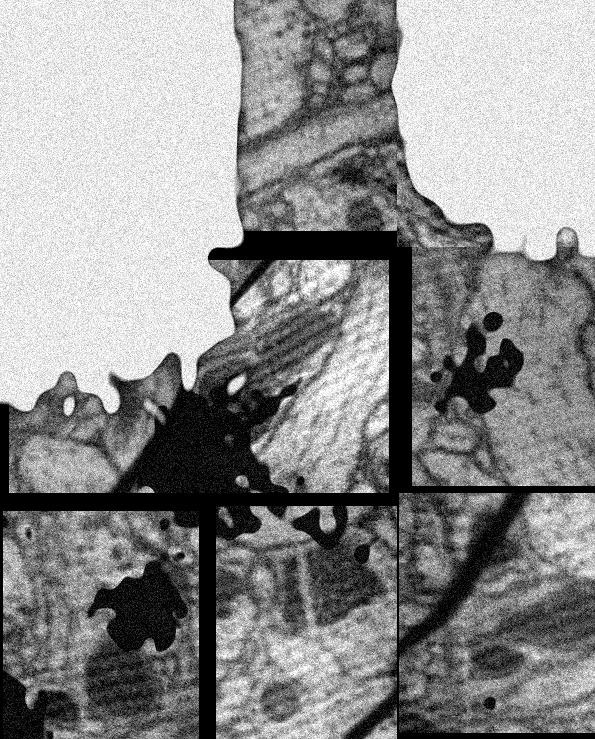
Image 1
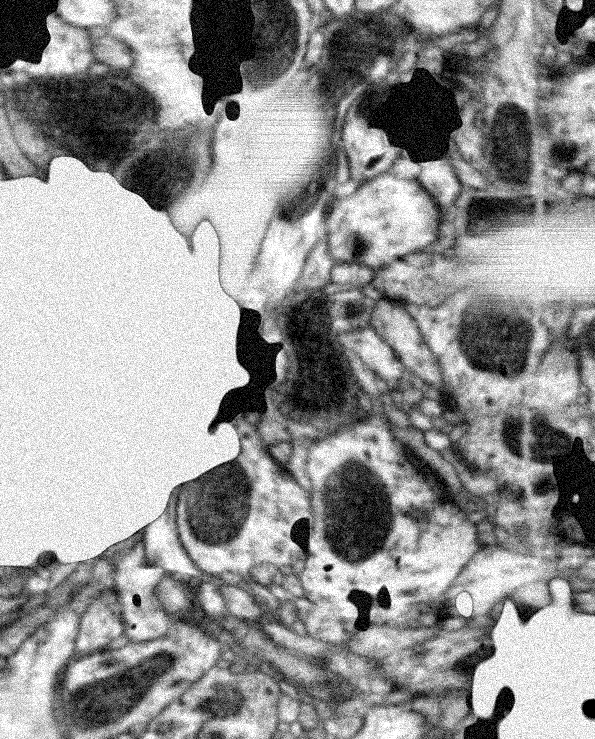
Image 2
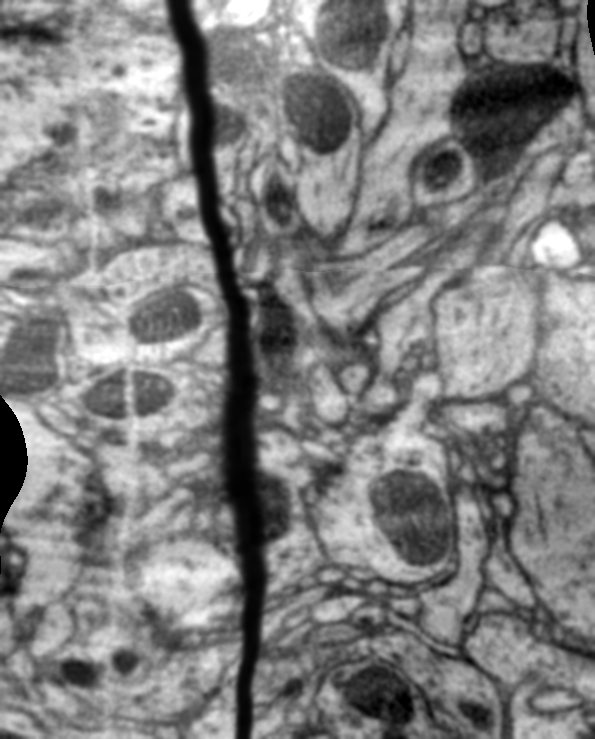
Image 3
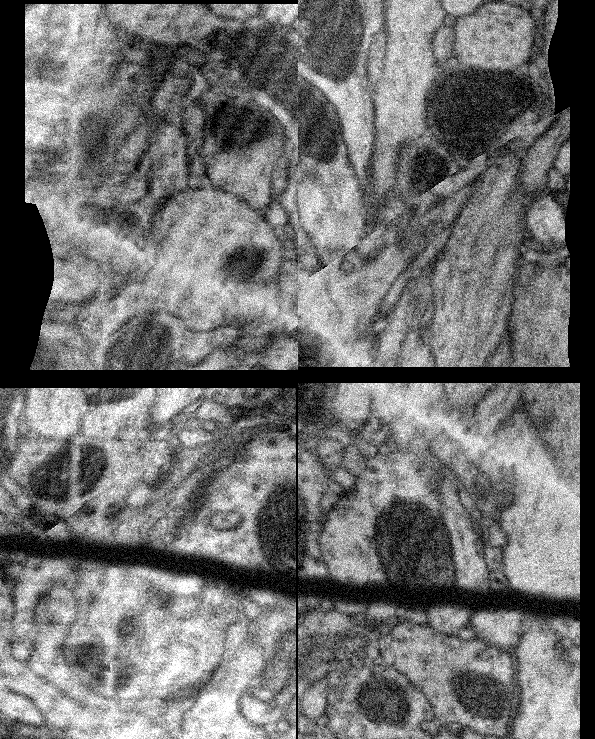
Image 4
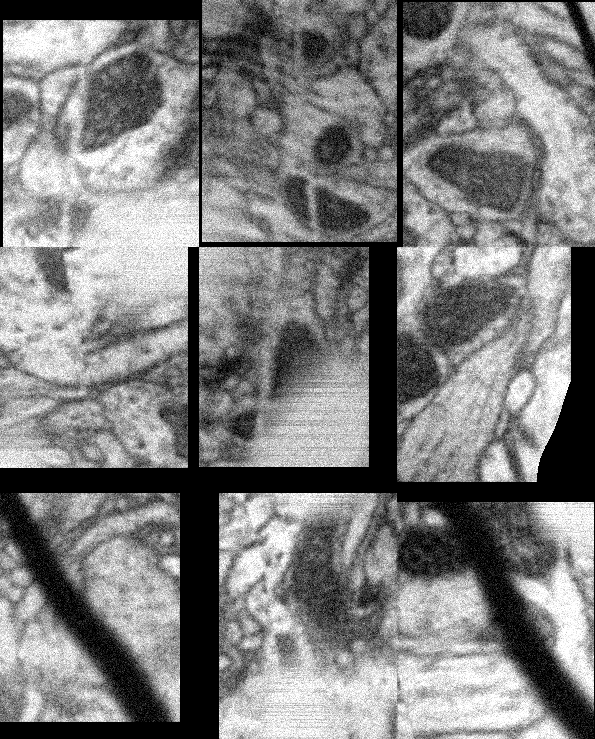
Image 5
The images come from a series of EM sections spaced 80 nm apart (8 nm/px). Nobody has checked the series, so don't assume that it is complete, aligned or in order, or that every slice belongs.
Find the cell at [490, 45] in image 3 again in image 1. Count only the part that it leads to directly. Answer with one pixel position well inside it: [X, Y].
[322, 273]

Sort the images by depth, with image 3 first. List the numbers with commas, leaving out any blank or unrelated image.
3, 4, 2, 5, 1

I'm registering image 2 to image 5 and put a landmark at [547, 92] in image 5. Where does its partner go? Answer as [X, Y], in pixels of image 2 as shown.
[47, 629]

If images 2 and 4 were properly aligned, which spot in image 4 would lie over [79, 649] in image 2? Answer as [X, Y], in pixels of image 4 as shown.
[506, 637]

